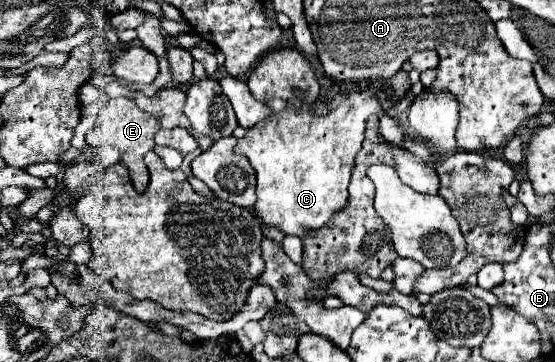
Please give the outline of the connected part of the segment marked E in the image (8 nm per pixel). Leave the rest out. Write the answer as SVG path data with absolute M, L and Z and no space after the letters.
M118 97L108 99L106 105L100 109L96 125L86 133L88 145L114 145L122 151L122 161L130 171L130 179L138 193L144 193L148 187L148 169L144 163L144 155L154 149L154 133L160 129L160 123L154 115L142 111L136 107L136 103L130 97Z

